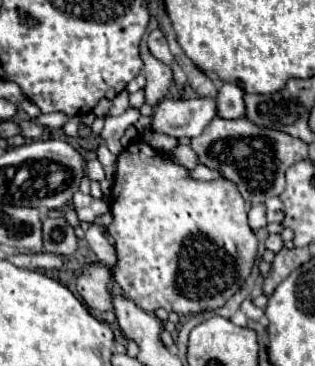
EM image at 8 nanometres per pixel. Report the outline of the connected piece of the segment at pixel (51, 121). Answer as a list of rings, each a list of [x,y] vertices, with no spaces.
[[[55,112],[50,114],[40,114],[39,118],[36,118],[35,122],[43,127],[49,127],[53,129],[61,128],[68,120],[68,116],[62,112]]]

